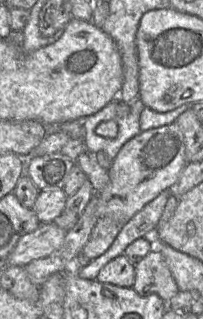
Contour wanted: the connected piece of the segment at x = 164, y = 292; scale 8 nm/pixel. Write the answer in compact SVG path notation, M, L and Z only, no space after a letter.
M155 248L135 264L132 288L140 296L157 294L165 302L169 302L179 292L161 252Z

